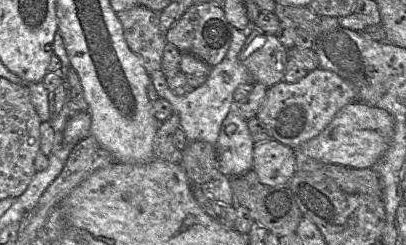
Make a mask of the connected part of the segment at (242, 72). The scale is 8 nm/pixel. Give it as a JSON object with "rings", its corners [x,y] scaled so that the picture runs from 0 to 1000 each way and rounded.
{"rings":[[[569,110],[571,167],[552,241],[517,282],[510,327],[493,355],[456,388],[429,384],[411,343],[411,314],[397,286],[369,302],[379,359],[394,400],[419,416],[429,465],[443,482],[443,518],[458,543],[461,576],[502,576],[532,592],[547,502],[576,445],[576,371],[594,343],[626,339],[613,286],[589,249],[589,216],[616,139],[616,118],[591,127]]]}

